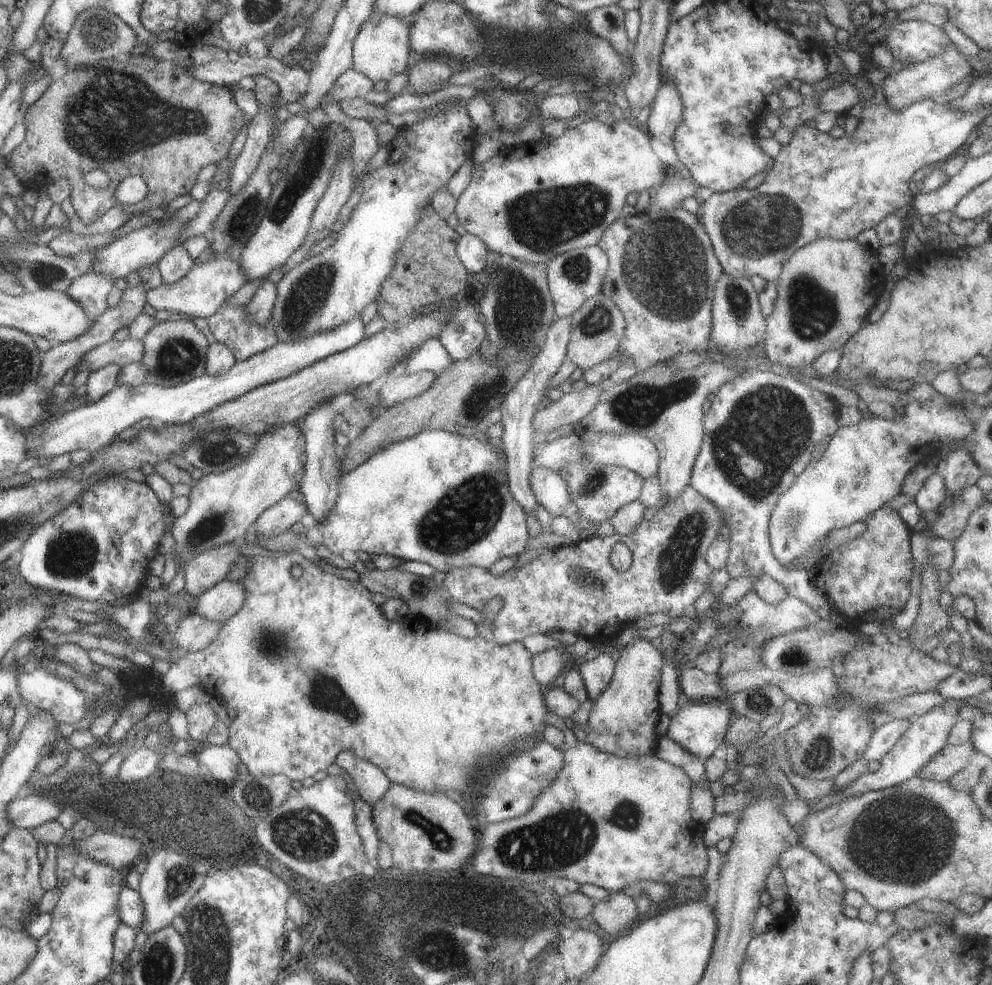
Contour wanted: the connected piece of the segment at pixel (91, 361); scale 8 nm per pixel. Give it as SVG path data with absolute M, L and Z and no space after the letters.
M127 338L125 342L103 342L101 346L95 346L93 350L89 350L83 356L85 366L89 368L89 372L95 372L97 368L105 366L105 364L119 364L119 366L127 366L133 362L141 362L141 358L145 356L145 346L141 340L133 340Z

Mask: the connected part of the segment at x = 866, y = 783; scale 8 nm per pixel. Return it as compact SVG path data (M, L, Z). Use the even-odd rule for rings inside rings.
M949 704L943 706L943 708L935 708L933 712L927 712L915 720L909 722L909 726L901 732L901 736L895 740L895 744L891 746L891 750L881 758L881 766L879 770L875 770L873 774L863 774L859 776L855 782L851 782L845 792L841 794L843 796L855 796L855 794L865 794L865 792L871 792L871 790L881 790L881 788L893 788L893 786L899 786L903 784L905 780L909 778L917 778L917 772L943 748L947 746L947 738L949 738L949 732L951 732L951 726L957 722L957 706L955 704Z

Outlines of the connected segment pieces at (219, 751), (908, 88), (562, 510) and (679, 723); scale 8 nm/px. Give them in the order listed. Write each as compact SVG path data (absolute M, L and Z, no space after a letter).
M201 746L197 754L191 756L193 762L205 770L215 782L235 782L237 778L237 762L233 750L227 746Z
M949 42L939 54L927 58L925 62L903 66L895 74L887 74L881 82L881 94L883 94L885 102L893 108L907 108L907 104L921 100L921 98L939 98L939 96L943 96L943 92L949 86L961 82L969 74L975 74L969 64L971 58L973 56L965 56L953 42Z
M533 468L529 476L531 492L537 498L537 506L541 506L551 518L573 514L573 500L565 480L559 474L553 474L543 468Z
M689 700L669 720L667 738L671 738L675 744L683 746L687 752L707 760L723 744L723 738L725 738L725 732L727 732L731 720L735 720L735 716L733 716L731 708L727 706L727 702L723 702L723 700L695 700L695 702Z

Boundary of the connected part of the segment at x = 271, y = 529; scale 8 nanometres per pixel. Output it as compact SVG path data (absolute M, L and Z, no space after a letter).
M287 496L277 504L273 504L271 508L267 508L261 516L257 516L257 520L253 522L253 530L267 536L275 536L285 530L291 530L291 526L299 524L301 518L307 518L307 516L309 516L307 506Z

